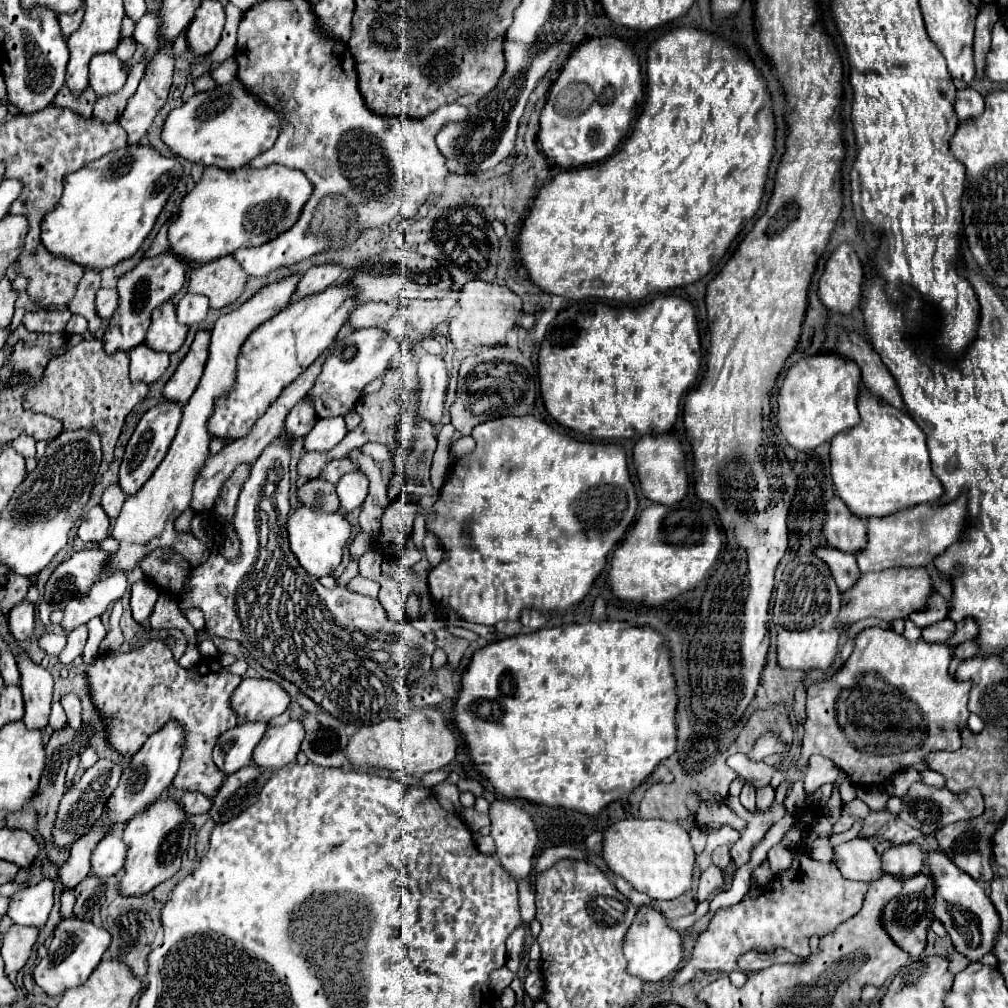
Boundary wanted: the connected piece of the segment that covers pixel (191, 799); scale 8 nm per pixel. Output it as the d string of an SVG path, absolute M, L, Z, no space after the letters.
M183 793L179 799L181 807L185 809L187 815L199 815L199 813L207 813L211 807L211 799L201 795L201 793Z

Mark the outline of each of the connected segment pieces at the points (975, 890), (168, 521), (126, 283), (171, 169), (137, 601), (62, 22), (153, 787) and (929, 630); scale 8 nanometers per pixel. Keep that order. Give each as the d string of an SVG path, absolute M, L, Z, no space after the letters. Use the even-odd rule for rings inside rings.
M943 851L927 853L927 863L923 873L931 875L935 883L933 913L935 913L935 919L939 919L945 925L953 941L953 947L959 953L971 957L971 961L979 961L979 957L983 957L985 953L991 953L995 943L995 933L999 933L999 915L995 913L991 899L979 887L979 883L973 877L969 877L965 871L961 871Z
M293 275L279 283L271 283L271 285L263 287L247 303L243 303L237 311L225 313L217 319L217 323L211 331L209 359L207 359L203 377L199 381L199 387L195 389L189 403L183 407L183 419L177 429L177 435L175 435L165 459L153 473L151 481L147 481L147 485L143 485L143 489L137 495L127 497L123 511L111 529L111 537L119 543L119 547L117 547L117 551L113 551L107 557L107 567L101 573L99 581L105 581L107 577L111 577L115 573L127 573L127 571L139 567L139 561L159 547L173 547L173 549L181 551L181 555L187 557L187 561L191 561L191 565L201 565L203 561L207 561L209 551L207 551L205 543L201 543L195 537L183 537L183 535L179 537L175 533L173 521L179 513L189 509L195 475L203 467L203 461L209 457L207 447L209 447L211 435L207 431L207 421L213 413L215 401L221 395L225 395L227 389L231 389L231 385L235 381L235 361L237 361L243 341L249 337L249 333L255 327L259 327L261 323L265 323L267 319L271 319L273 315L277 315L281 309L285 309L289 305L291 293L295 293L297 281L299 281L299 277Z
M163 253L153 259L141 259L141 263L135 269L127 271L117 283L119 307L113 313L109 327L103 333L107 353L117 353L117 351L127 353L139 343L143 343L147 329L151 325L153 309L159 307L163 301L169 301L175 293L179 293L183 281L185 281L185 263L173 253Z
M129 145L123 153L125 155L107 153L105 157L87 163L79 171L65 175L63 195L59 203L41 221L41 227L43 227L41 241L51 255L77 263L85 269L103 271L107 267L115 267L123 259L129 259L141 247L141 243L153 229L159 213L163 211L165 201L175 189L175 183L181 177L181 165L175 159L167 159L159 155L149 145L147 147Z
M145 579L137 581L131 587L131 611L133 611L133 619L139 621L139 623L145 621L151 615L157 597L159 597L159 593L157 593L157 589L153 589L153 585L149 585Z
M79 7L73 15L59 15L59 27L61 27L61 33L65 39L69 37L69 33L79 29L81 19L83 19L83 7Z
M169 721L161 731L153 733L145 741L145 745L133 755L131 765L123 771L117 789L113 791L113 795L107 801L109 831L115 831L119 825L129 823L135 815L143 813L171 787L171 781L179 769L181 753L183 753L183 729L175 721Z
M951 619L933 623L923 629L923 639L929 643L947 643L951 639L951 633L955 633L955 623Z

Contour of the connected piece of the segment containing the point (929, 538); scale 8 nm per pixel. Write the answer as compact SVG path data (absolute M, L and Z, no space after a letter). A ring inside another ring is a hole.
M961 495L957 501L937 507L937 505L917 505L911 509L903 509L891 517L869 519L867 521L867 545L855 555L857 567L861 573L883 571L893 567L923 567L931 563L935 555L943 553L951 543L959 541L967 523L965 513L967 501Z

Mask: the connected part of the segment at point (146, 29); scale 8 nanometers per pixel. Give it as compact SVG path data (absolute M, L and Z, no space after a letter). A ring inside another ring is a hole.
M156 5L155 11L147 11L145 17L141 17L135 25L133 31L133 39L145 47L145 60L147 63L153 58L157 48L158 41L156 39L156 32L159 28L160 21L158 16L159 7Z

